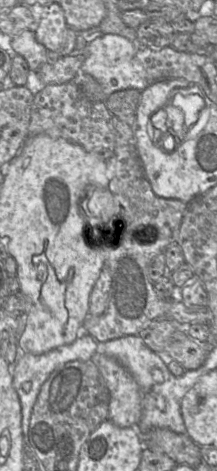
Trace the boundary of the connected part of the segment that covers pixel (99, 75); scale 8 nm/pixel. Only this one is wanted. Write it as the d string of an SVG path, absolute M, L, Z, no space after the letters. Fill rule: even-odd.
M100 34L92 38L82 52L81 72L93 76L102 86L107 99L112 93L125 89L142 92L150 85L147 72L136 59L135 45L125 37L115 34Z

